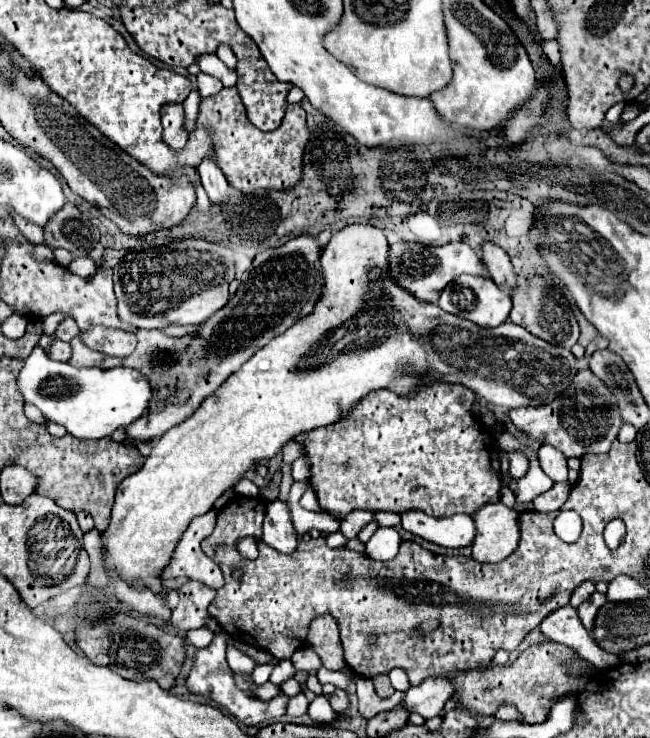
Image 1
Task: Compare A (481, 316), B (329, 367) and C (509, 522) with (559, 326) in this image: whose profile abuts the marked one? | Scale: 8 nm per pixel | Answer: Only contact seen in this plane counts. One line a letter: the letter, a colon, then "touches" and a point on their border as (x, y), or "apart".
A: touches (511, 304)
B: touches (537, 336)
C: apart

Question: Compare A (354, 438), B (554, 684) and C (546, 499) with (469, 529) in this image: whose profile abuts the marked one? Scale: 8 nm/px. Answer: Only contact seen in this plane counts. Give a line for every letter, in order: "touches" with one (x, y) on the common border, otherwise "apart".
A: touches (436, 516)
B: apart
C: apart

